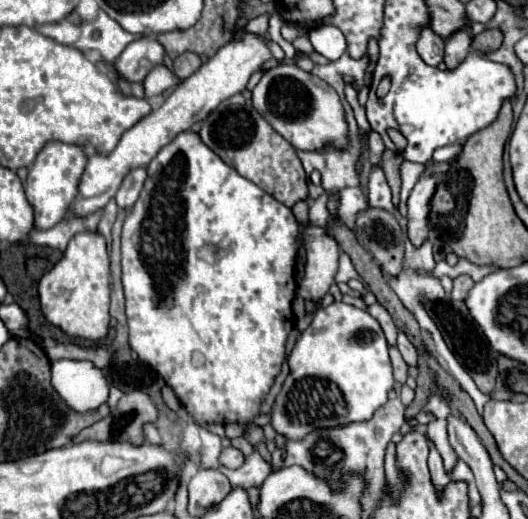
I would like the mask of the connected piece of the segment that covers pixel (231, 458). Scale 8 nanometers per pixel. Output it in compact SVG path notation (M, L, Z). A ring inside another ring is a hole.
M228 446L220 454L220 464L226 468L240 468L244 464L244 454L238 448Z

